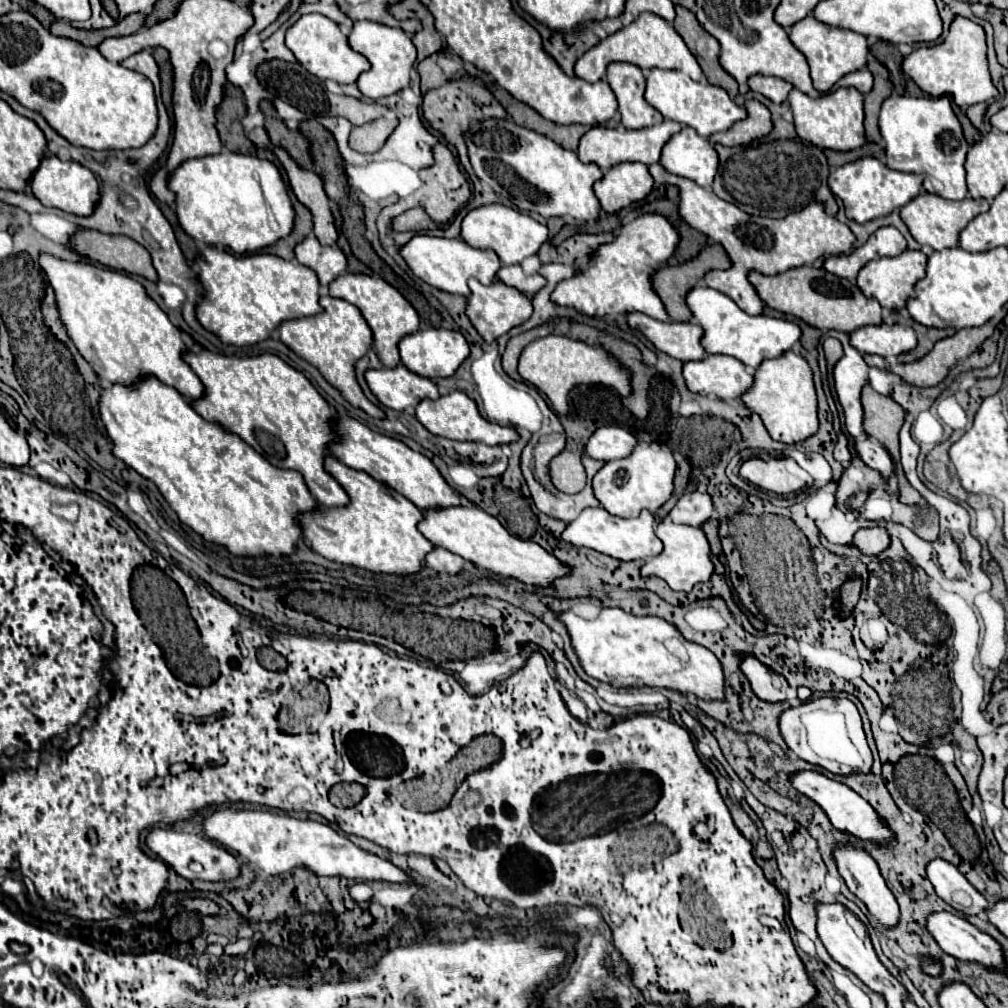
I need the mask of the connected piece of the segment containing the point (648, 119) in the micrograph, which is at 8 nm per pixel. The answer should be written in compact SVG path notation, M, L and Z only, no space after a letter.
M612 62L606 70L606 82L618 100L620 122L624 128L644 128L660 124L664 118L644 100L644 76L640 68L628 62Z

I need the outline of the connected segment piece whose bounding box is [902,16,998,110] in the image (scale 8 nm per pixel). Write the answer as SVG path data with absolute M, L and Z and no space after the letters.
M962 16L952 18L948 36L938 46L924 46L908 54L902 62L902 70L916 82L920 90L930 96L948 96L962 110L998 96L988 72L984 28Z

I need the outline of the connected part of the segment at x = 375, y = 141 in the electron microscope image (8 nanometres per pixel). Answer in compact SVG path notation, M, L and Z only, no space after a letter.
M388 112L378 120L354 126L348 144L356 152L376 152L386 142L386 138L392 134L394 128L396 128L396 114Z

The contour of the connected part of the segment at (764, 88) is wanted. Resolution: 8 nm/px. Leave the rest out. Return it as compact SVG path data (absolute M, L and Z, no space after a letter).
M750 76L748 78L748 86L750 86L750 90L754 90L754 92L766 96L766 98L770 98L776 104L786 102L790 90L794 88L790 82L774 78L774 76Z

